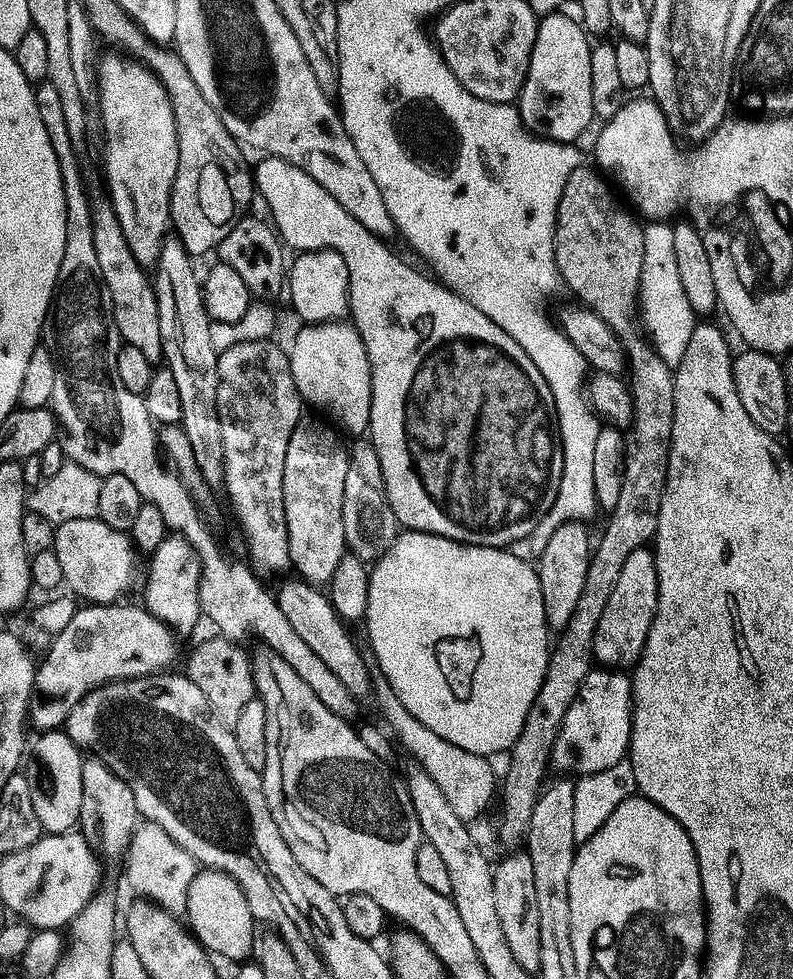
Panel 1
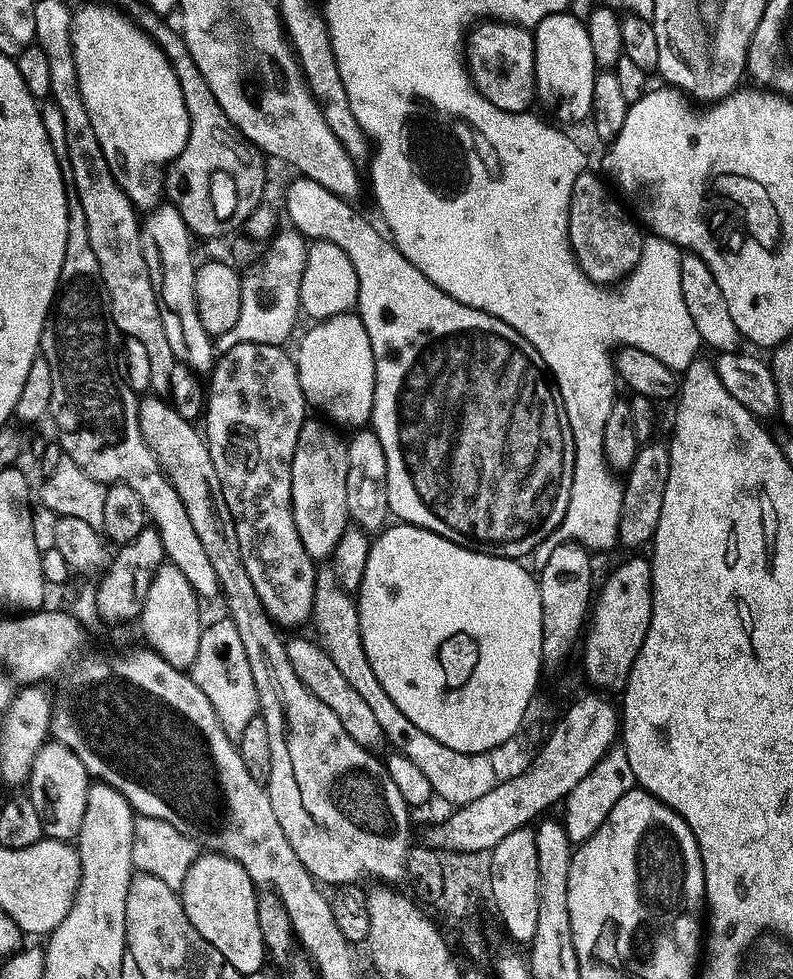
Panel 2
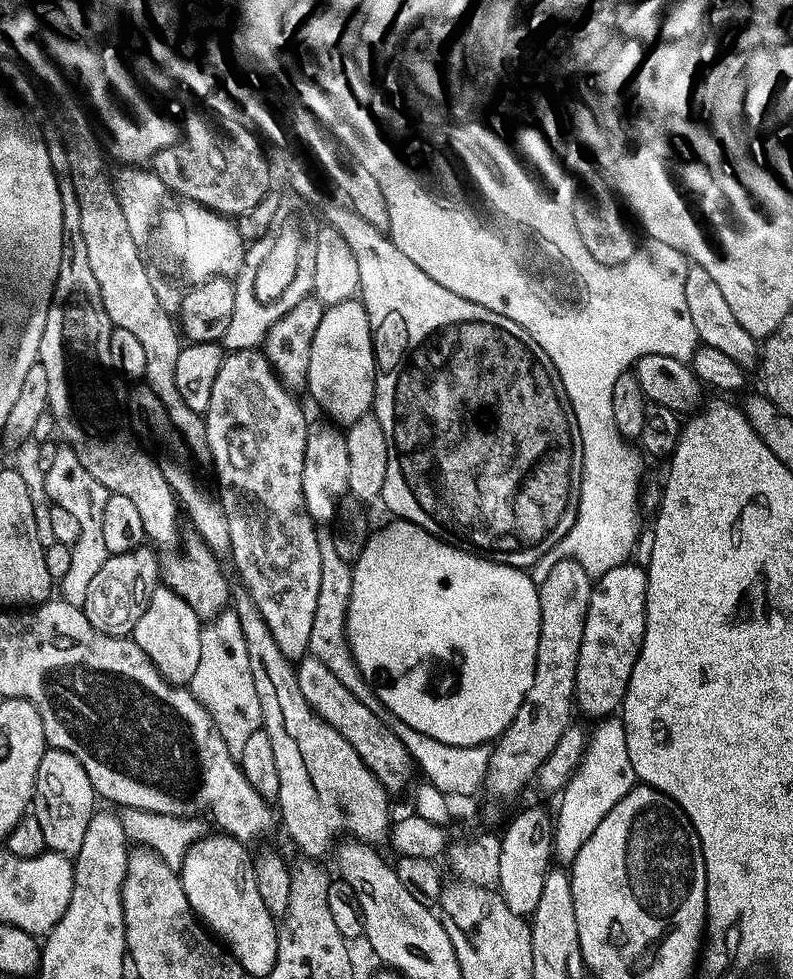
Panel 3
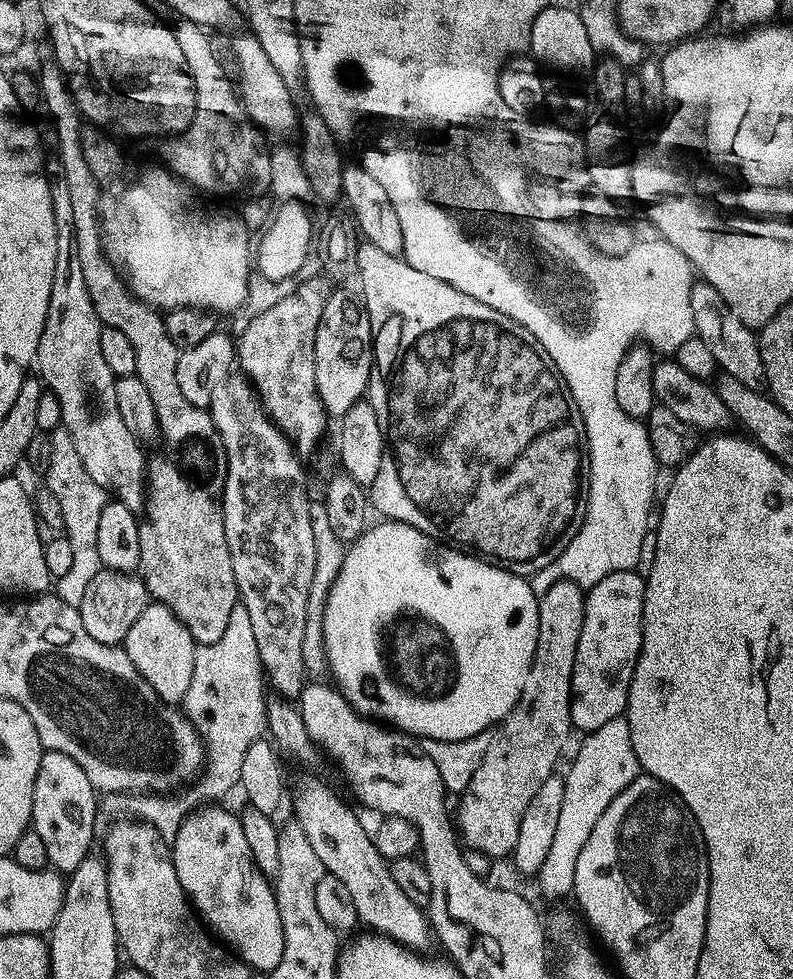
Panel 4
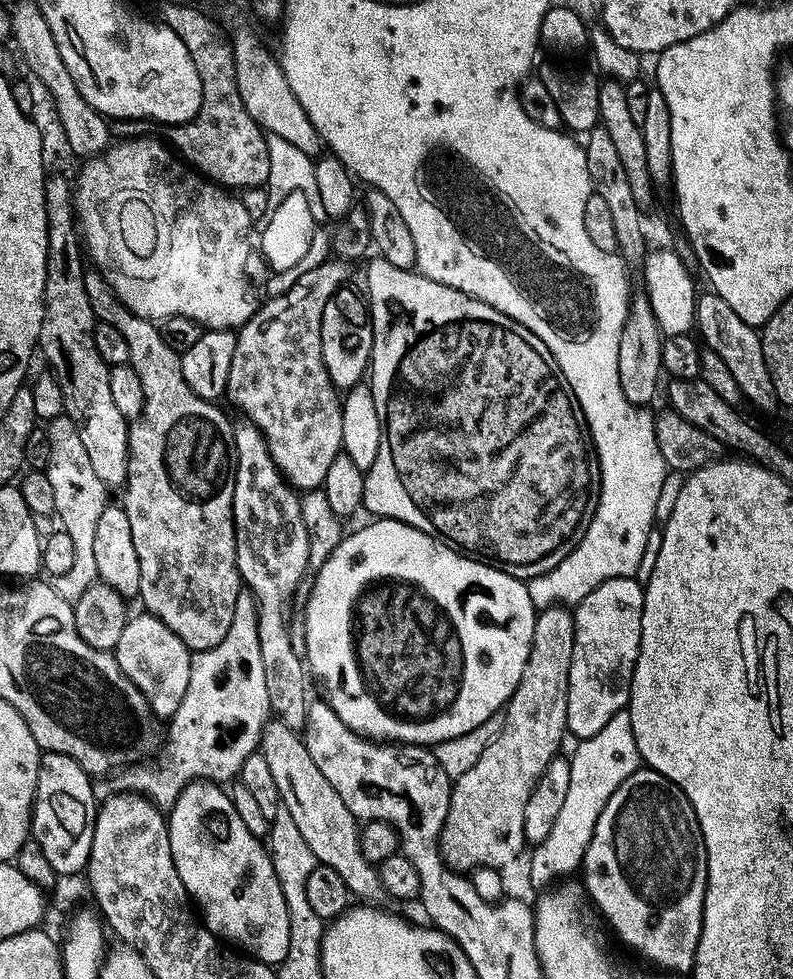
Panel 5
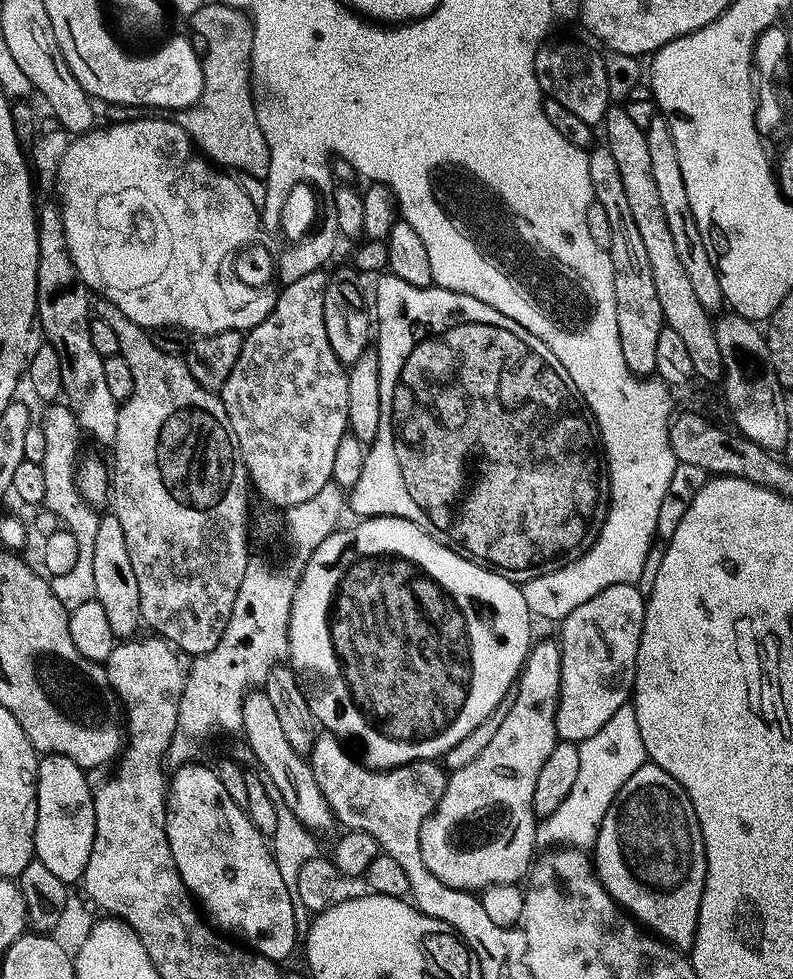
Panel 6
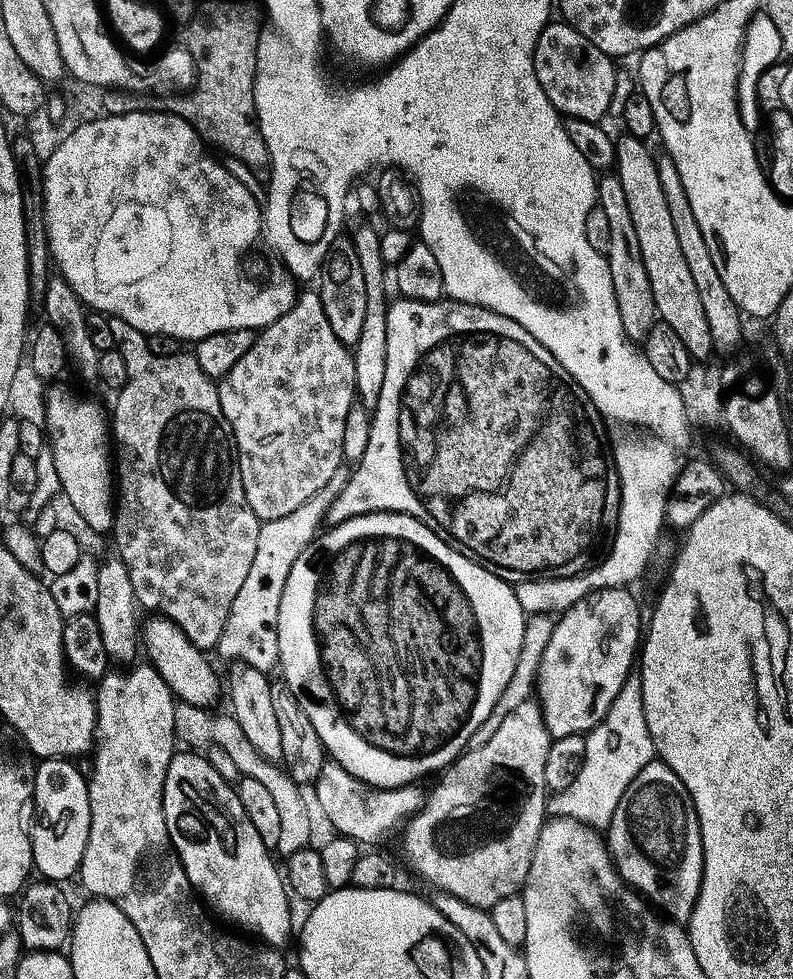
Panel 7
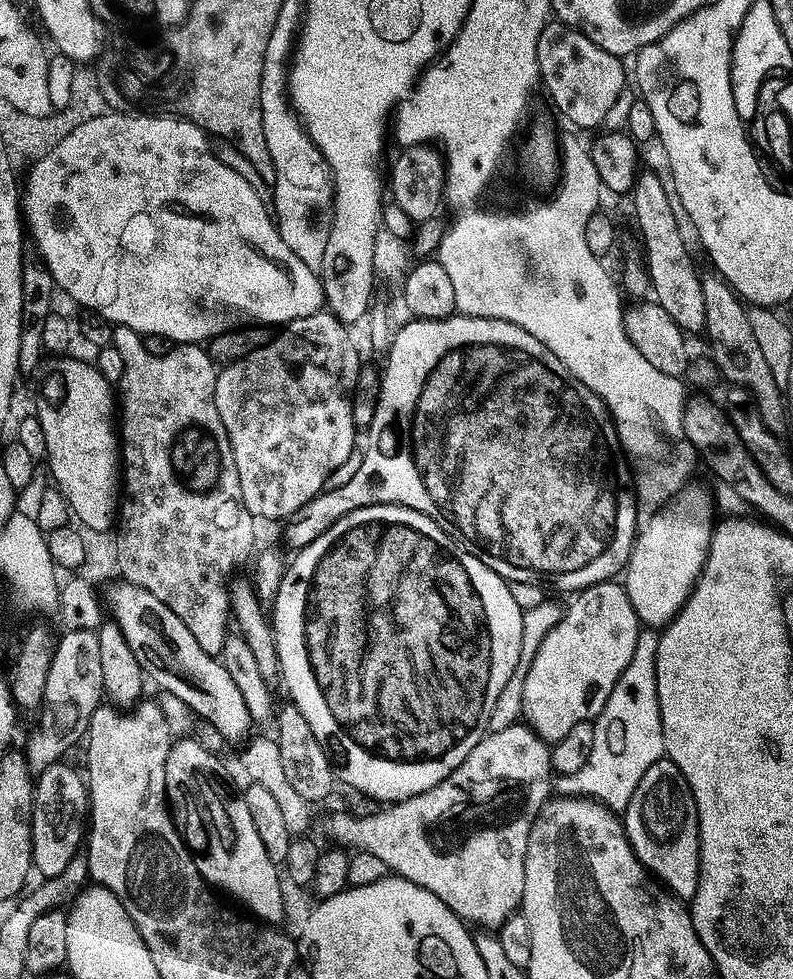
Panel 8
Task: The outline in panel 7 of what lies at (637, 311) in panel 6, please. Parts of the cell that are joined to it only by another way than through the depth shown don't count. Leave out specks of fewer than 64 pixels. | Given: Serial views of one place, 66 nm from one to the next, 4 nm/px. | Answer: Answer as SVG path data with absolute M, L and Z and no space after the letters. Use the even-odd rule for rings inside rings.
M604 174L598 180L598 207L610 221L610 250L606 253L610 266L610 278L614 278L614 294L618 298L618 314L622 314L624 333L633 342L647 341L648 335L658 323L654 290L650 287L650 274L646 274L646 262L642 262L642 245L638 242L638 233L634 227L634 217L630 215L630 205L626 202L626 190L622 190L622 182L615 174Z

